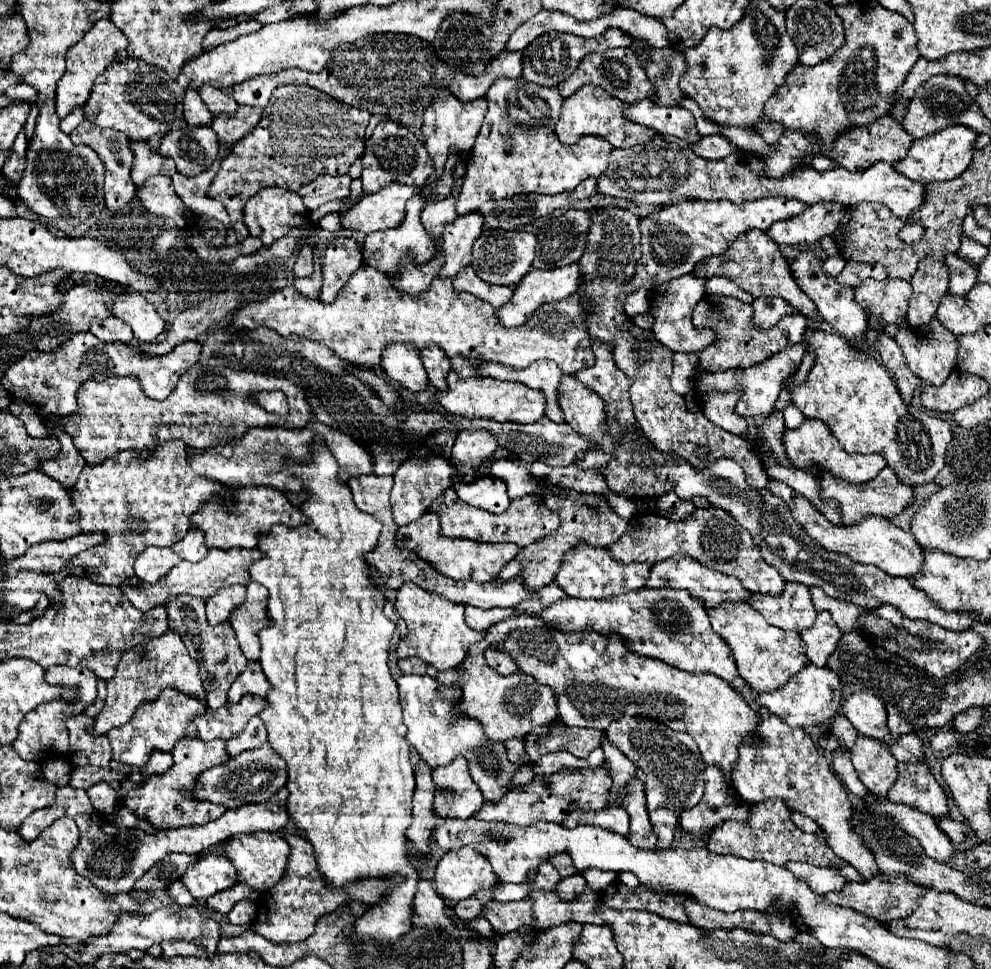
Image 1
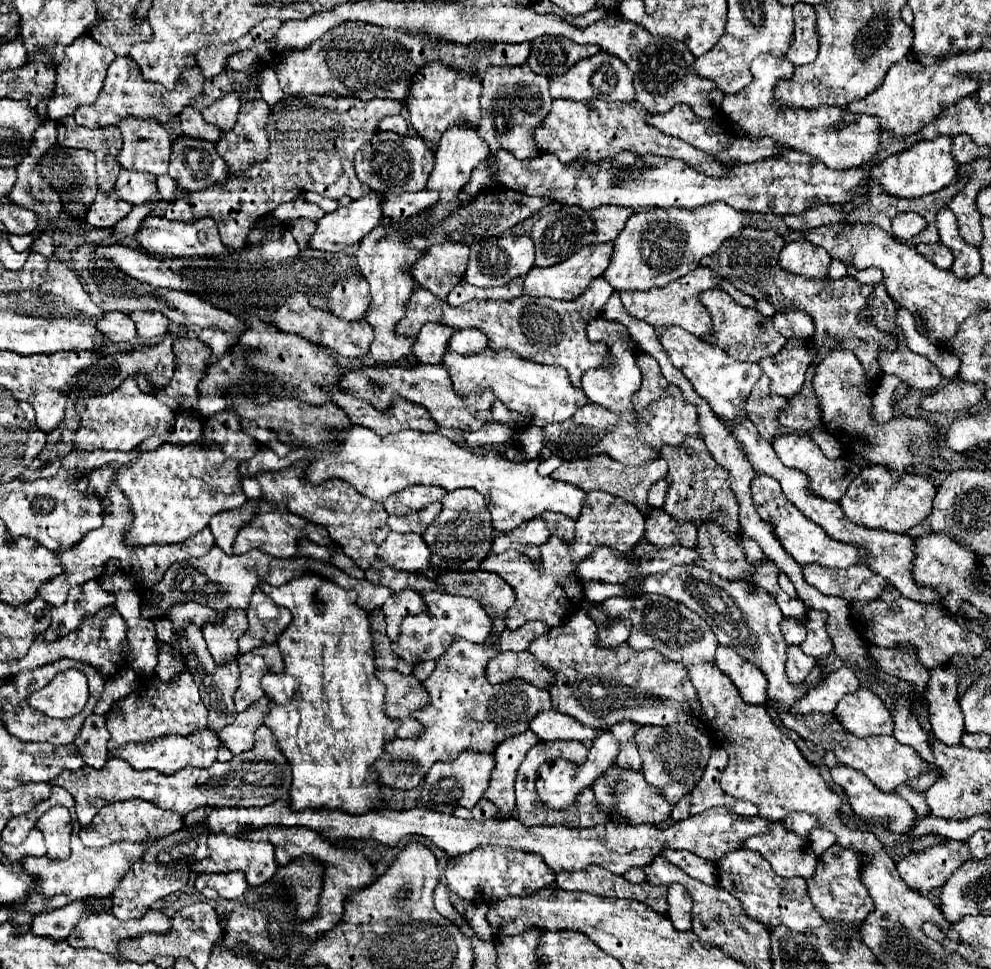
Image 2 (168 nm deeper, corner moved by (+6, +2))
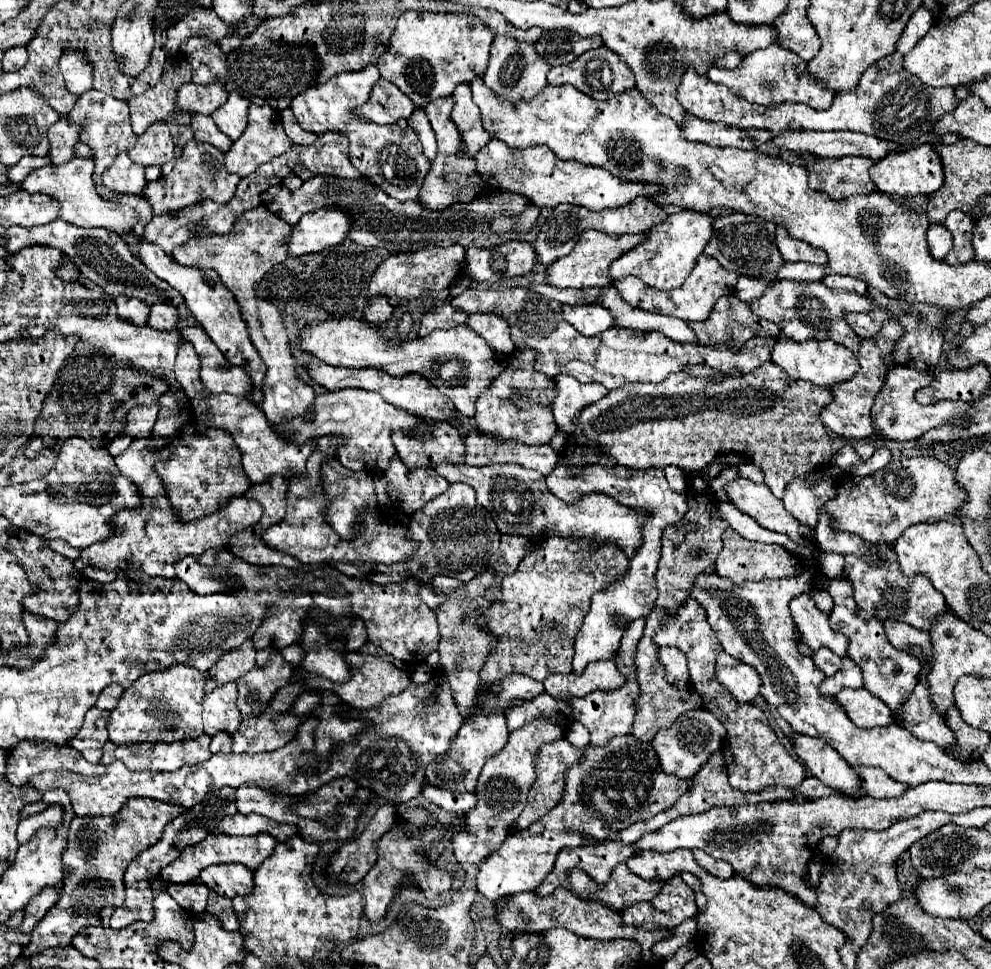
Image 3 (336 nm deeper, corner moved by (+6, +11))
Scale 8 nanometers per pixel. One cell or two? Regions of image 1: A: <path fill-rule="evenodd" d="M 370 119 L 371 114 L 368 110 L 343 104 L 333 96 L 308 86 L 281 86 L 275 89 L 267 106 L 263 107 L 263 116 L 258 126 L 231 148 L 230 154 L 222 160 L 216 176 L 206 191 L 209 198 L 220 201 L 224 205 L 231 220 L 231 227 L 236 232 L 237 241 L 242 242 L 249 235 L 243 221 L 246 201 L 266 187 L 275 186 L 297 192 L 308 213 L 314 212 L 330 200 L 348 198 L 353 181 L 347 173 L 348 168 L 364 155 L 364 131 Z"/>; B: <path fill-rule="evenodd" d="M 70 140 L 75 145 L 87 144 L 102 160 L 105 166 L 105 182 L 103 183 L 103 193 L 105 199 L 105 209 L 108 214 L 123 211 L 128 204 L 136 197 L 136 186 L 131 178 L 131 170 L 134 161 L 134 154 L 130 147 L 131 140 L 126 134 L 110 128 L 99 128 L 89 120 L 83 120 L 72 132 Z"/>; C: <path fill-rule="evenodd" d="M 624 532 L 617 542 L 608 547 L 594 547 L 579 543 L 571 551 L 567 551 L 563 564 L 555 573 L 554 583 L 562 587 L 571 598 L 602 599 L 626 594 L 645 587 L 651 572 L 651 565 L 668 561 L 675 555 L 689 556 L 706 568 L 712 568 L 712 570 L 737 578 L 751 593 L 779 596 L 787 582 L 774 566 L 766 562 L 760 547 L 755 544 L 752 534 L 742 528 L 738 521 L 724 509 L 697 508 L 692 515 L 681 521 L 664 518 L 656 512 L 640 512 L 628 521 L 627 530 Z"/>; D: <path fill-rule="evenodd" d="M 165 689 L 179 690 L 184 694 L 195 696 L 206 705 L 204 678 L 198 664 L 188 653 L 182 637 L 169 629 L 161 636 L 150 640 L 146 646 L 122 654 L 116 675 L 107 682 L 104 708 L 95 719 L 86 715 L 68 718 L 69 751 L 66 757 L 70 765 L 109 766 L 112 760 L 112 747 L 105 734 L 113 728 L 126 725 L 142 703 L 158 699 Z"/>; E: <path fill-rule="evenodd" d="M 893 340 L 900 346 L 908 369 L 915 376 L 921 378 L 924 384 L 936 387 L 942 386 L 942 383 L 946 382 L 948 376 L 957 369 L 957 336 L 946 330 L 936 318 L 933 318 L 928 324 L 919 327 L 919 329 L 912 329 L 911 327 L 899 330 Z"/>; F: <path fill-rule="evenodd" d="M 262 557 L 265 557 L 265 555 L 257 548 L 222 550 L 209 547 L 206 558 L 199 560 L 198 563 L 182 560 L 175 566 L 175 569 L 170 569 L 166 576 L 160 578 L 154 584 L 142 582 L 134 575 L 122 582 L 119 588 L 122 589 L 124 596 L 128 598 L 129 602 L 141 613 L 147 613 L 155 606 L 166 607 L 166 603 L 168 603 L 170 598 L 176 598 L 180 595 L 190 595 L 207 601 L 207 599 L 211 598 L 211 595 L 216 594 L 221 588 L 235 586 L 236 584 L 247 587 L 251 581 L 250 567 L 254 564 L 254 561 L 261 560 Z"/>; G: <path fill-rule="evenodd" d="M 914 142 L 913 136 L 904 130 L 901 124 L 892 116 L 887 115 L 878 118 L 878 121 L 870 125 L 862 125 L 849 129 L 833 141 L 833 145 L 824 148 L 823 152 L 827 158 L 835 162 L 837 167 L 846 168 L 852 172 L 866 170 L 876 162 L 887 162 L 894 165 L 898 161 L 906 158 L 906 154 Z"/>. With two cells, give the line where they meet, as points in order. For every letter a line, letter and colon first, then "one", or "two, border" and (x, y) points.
A: two, border (347, 173), (341, 175), (325, 173), (318, 175), (312, 181), (306, 183), (298, 192)
B: one
C: two, border (607, 547), (611, 554), (622, 562), (635, 561), (651, 564)
D: two, border (95, 719), (88, 730), (91, 733), (104, 735)
E: one
F: one
G: one

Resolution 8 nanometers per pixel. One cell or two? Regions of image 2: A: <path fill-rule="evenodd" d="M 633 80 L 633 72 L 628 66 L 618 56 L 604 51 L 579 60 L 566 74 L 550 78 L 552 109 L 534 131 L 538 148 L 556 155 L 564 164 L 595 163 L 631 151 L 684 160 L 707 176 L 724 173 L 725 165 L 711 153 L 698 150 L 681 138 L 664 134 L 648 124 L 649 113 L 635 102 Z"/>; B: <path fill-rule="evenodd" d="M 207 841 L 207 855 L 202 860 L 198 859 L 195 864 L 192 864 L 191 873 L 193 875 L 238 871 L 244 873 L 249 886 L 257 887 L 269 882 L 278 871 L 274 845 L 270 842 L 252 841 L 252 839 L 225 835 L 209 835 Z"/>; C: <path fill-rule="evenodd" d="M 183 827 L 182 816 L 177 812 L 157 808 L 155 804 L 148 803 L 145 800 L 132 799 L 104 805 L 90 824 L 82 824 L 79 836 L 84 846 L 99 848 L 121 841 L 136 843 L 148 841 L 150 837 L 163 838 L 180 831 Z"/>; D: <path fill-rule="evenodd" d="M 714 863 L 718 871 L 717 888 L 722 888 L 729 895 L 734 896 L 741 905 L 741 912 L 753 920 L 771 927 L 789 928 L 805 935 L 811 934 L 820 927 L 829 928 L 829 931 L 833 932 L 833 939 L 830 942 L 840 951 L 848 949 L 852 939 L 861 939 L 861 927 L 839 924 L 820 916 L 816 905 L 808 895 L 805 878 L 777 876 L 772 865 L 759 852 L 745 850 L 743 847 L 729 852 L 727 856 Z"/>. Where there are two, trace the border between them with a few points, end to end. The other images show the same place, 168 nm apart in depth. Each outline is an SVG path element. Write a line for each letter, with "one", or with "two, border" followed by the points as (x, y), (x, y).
A: two, border (553, 99), (585, 100), (593, 97), (604, 100), (634, 101)
B: one
C: one
D: one

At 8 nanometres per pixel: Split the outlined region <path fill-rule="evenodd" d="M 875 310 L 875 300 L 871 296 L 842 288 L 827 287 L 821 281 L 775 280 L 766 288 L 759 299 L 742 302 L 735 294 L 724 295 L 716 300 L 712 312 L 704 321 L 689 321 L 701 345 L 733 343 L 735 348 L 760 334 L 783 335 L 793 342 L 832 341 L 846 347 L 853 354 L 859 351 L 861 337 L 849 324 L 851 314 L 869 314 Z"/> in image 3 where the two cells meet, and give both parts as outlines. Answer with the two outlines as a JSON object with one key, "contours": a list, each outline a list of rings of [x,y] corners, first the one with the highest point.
{"contours":[[[[775,280],[759,299],[749,302],[749,306],[752,314],[775,323],[781,335],[793,342],[831,339],[855,354],[859,351],[861,337],[854,332],[848,317],[851,314],[869,314],[875,310],[875,300],[859,292],[843,291],[841,287],[829,289],[821,281]]],[[[735,294],[724,295],[716,300],[712,312],[704,321],[689,321],[688,327],[692,329],[693,334],[697,337],[697,342],[701,345],[715,343],[733,343],[735,348],[741,347],[743,343],[760,334],[769,334],[772,336],[780,336],[781,330],[775,323],[760,318],[756,314],[752,314],[749,303],[742,302]]]]}

